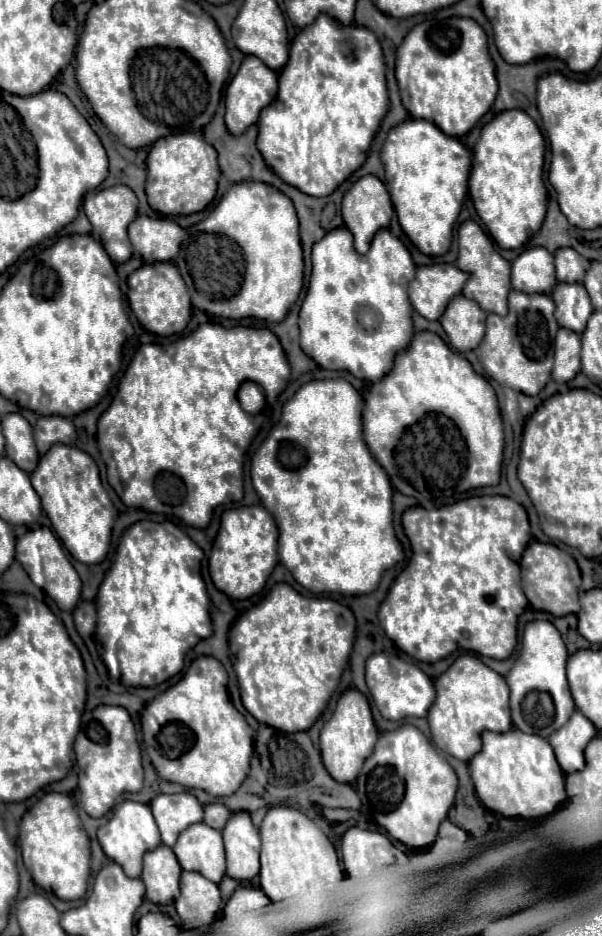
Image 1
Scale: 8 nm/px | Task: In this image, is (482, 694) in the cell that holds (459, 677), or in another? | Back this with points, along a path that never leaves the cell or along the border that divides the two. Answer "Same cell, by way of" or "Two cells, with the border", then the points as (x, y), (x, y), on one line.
Same cell, by way of (471, 686)

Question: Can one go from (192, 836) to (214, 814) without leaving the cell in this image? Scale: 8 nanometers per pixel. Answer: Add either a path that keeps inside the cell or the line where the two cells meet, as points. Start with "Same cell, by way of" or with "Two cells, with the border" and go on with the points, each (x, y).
Two cells, with the border (203, 822), (206, 823), (209, 827), (215, 828), (217, 831), (221, 832)

